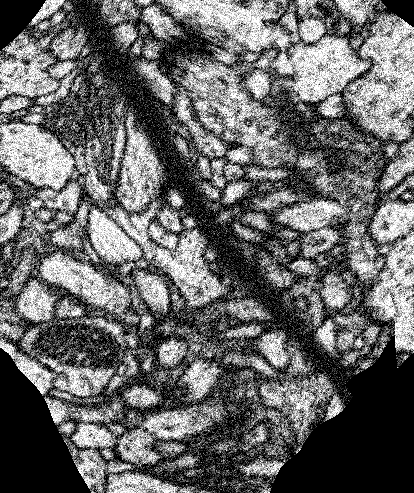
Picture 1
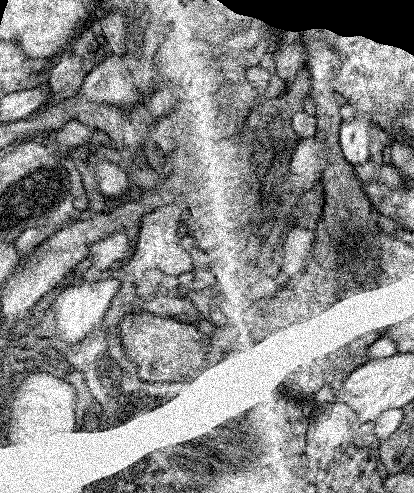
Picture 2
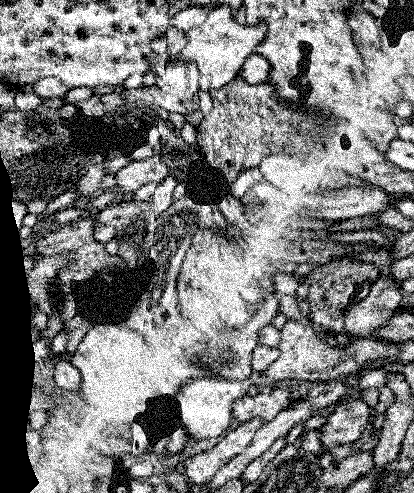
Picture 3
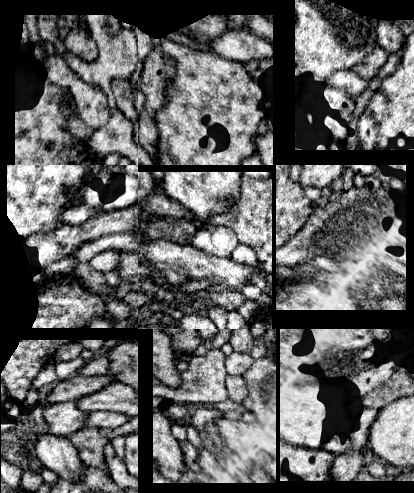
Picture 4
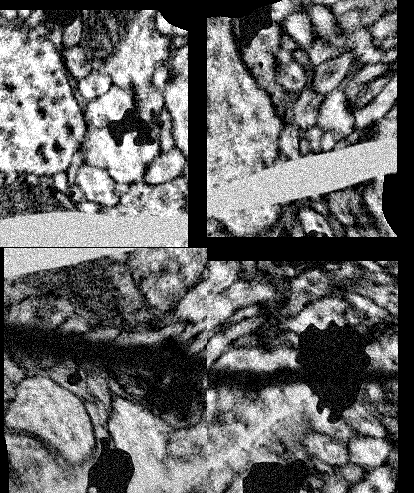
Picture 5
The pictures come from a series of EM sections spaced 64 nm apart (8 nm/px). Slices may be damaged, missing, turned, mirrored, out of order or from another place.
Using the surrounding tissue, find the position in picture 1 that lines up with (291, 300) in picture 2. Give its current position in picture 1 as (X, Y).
(232, 130)

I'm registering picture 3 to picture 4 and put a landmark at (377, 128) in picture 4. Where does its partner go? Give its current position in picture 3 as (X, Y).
(151, 32)

